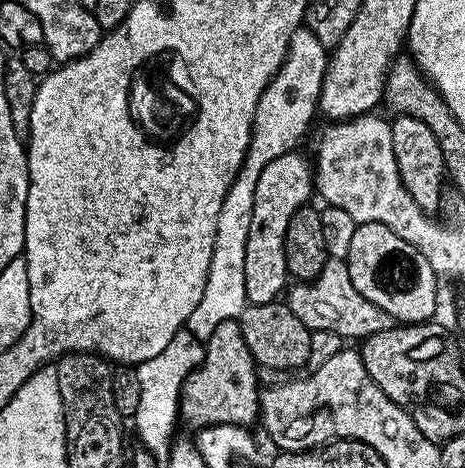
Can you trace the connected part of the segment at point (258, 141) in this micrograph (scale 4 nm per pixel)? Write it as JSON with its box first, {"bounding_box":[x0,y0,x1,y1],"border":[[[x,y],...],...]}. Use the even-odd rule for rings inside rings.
{"bounding_box":[185,26,328,343],"border":[[[307,26],[297,28],[289,41],[289,49],[281,69],[275,74],[273,81],[269,81],[265,93],[261,93],[261,101],[257,101],[257,113],[251,130],[251,147],[245,153],[245,161],[233,185],[229,185],[229,193],[225,193],[225,201],[221,201],[221,213],[217,213],[217,228],[213,241],[213,258],[209,265],[209,277],[206,278],[201,300],[190,313],[185,328],[204,343],[213,335],[214,330],[222,321],[238,320],[241,312],[248,306],[245,293],[245,246],[249,237],[249,220],[253,218],[253,193],[257,193],[257,177],[261,177],[269,161],[277,161],[277,157],[296,150],[300,146],[298,143],[302,141],[303,134],[311,127],[311,118],[317,115],[317,104],[323,78],[327,72],[328,58],[328,48],[323,47],[321,41],[317,41],[317,37]]]}

